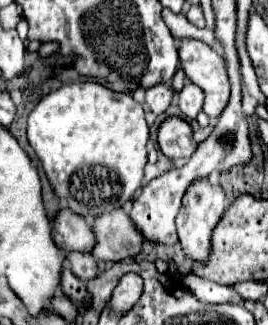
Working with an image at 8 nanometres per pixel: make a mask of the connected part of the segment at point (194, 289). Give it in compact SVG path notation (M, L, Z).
M192 272L181 279L181 284L202 302L210 302L210 304L216 304L216 302L220 302L220 304L222 302L238 302L240 304L242 302L242 298L230 286L220 286L220 284L204 280Z

